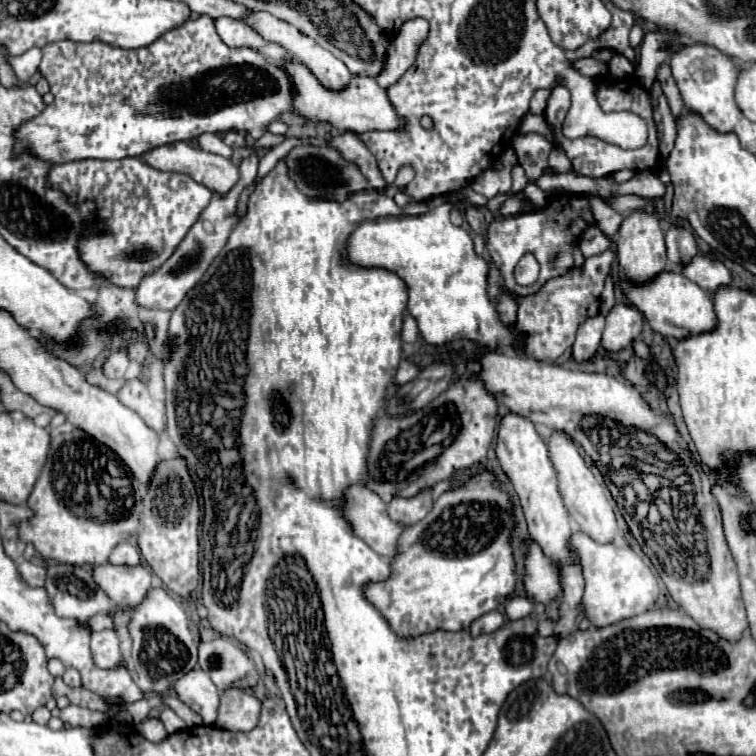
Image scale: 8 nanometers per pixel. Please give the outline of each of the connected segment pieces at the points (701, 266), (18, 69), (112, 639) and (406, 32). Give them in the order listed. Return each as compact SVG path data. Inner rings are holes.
M697 255L693 257L693 261L689 265L685 265L685 269L681 269L683 275L691 281L695 281L701 289L709 291L711 295L717 293L723 287L731 285L731 271L723 265L723 261L719 259L711 259L711 257L703 257Z
M33 47L33 49L25 51L21 57L7 57L7 59L9 59L9 63L11 63L17 79L19 81L27 81L31 75L37 73L37 67L41 63L41 57L43 57L41 49L39 47Z
M95 631L91 635L91 653L93 661L101 669L111 669L121 661L121 647L115 631Z
M413 19L401 27L401 33L393 37L389 43L385 65L381 73L375 77L377 85L387 89L409 69L409 65L413 65L417 47L427 37L427 33L429 33L429 23L425 19Z

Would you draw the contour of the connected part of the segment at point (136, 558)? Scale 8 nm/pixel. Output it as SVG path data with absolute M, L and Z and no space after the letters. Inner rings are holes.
M121 543L117 549L113 549L109 557L111 565L141 565L141 553L131 543Z

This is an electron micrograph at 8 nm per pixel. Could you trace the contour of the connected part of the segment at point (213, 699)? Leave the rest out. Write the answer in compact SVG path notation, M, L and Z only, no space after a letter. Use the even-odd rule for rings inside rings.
M201 669L189 671L185 677L181 677L181 681L177 681L175 691L189 709L193 709L203 717L205 725L215 725L221 693L205 671Z

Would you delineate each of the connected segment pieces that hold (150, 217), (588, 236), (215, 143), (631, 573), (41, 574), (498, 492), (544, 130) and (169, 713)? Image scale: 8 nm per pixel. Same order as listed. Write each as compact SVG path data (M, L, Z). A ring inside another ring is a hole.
M85 159L53 165L49 183L65 189L65 193L73 193L73 197L93 197L93 193L101 193L101 217L109 221L109 233L113 233L113 237L89 237L89 241L85 241L85 261L119 287L137 287L145 273L159 269L211 201L209 189L197 185L191 177L157 171L139 159Z
M593 225L593 229L587 229L583 235L581 235L581 253L583 257L593 257L593 255L599 255L603 253L607 247L611 245L611 241L599 231L597 225Z
M203 133L197 141L199 141L201 149L205 149L205 151L211 151L211 153L223 155L225 159L231 159L231 157L233 157L233 149L227 147L227 145L223 143L223 139L217 137L217 135L213 135L213 133Z
M575 533L573 547L579 551L585 575L583 609L587 617L593 621L593 625L605 627L611 625L613 621L621 621L625 617L643 613L649 607L653 607L659 595L657 579L629 545L617 545L617 543L597 545L585 533Z
M21 561L17 565L21 577L25 577L25 581L33 587L43 587L45 585L45 577L47 577L47 567L45 565L37 565L31 561Z
M483 469L461 487L445 491L425 519L409 527L409 533L405 533L405 553L391 561L393 577L383 583L369 585L365 595L373 601L373 605L377 605L381 615L389 621L395 633L401 633L401 637L415 637L417 633L433 629L469 629L477 617L497 609L517 589L519 575L511 545L515 527L515 509L509 493L501 487L499 477L493 471Z
M527 113L521 121L521 127L519 127L521 133L537 133L549 141L553 141L553 131L551 127L547 125L545 117L543 115L533 115L533 113Z
M165 707L161 711L161 721L163 721L167 733L175 733L175 731L185 729L185 721L181 721L181 717L177 717L177 713L173 709L169 709L169 707Z

